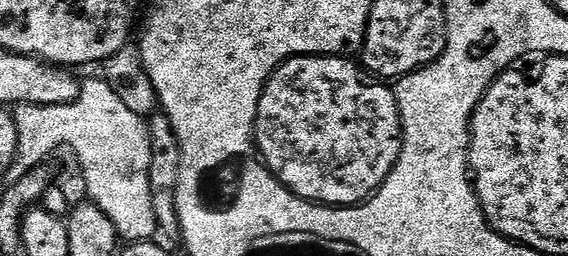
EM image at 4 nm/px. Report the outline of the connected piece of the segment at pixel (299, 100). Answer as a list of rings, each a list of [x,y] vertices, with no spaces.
[[[293,56],[291,60],[284,61],[275,72],[272,73],[272,76],[268,79],[268,85],[264,87],[264,93],[262,98],[258,102],[258,110],[256,111],[256,123],[255,123],[255,145],[258,149],[259,155],[262,157],[264,164],[267,165],[267,168],[272,171],[276,176],[284,176],[284,180],[288,180],[289,184],[292,184],[291,188],[300,188],[300,192],[304,192],[304,196],[324,196],[324,200],[356,200],[356,196],[365,197],[375,193],[380,189],[384,184],[384,179],[390,174],[392,167],[398,162],[400,157],[400,141],[402,139],[402,133],[400,130],[400,111],[396,105],[396,94],[395,91],[387,83],[384,82],[374,82],[376,84],[367,84],[366,81],[360,77],[361,69],[351,64],[350,61],[344,60],[348,58],[341,58],[340,56]]]

